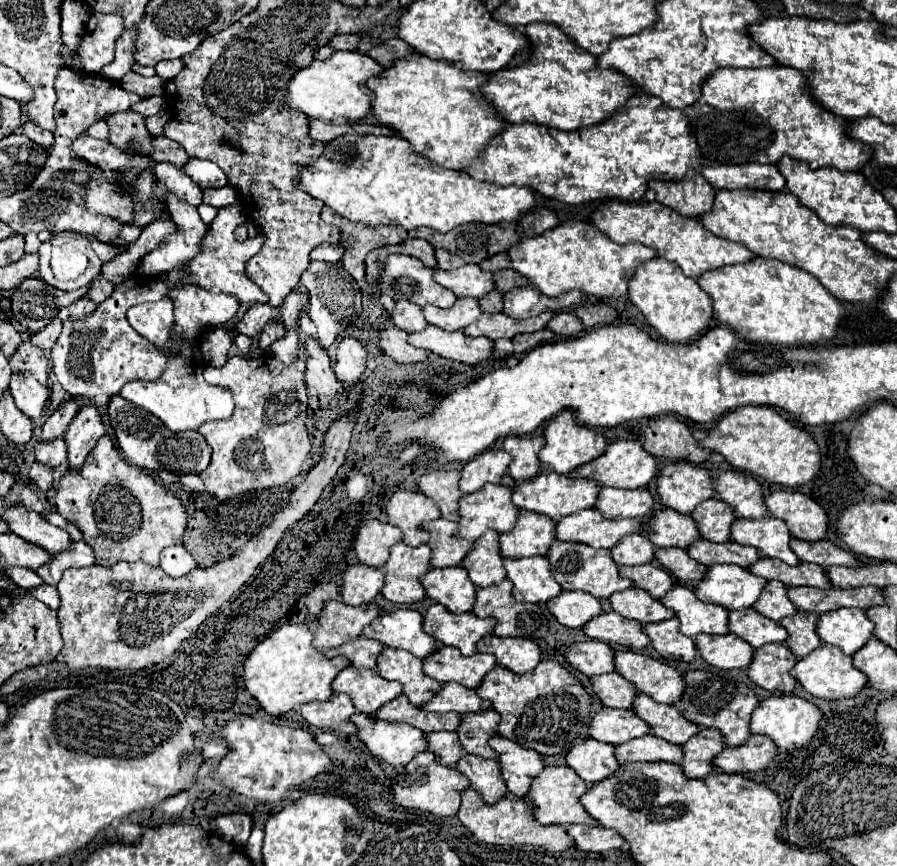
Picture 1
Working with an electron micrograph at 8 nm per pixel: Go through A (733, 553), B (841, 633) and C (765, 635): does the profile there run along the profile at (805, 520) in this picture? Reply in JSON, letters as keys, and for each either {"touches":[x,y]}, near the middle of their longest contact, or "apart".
{"A":"apart","B":"apart","C":"apart"}

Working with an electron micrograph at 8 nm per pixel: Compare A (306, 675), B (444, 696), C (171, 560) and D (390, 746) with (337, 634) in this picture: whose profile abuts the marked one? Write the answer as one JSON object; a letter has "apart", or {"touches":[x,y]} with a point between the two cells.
{"A":{"touches":[314,646]},"B":"apart","C":"apart","D":"apart"}

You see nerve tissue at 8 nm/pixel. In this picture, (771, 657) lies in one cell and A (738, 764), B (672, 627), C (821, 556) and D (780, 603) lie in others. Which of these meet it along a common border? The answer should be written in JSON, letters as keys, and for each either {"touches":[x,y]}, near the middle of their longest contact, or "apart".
{"A":"apart","B":"apart","C":"apart","D":"apart"}

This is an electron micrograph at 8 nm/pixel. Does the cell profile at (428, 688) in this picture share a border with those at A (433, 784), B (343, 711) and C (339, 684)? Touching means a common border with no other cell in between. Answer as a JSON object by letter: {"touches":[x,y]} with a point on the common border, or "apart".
{"A":"apart","B":"apart","C":{"touches":[389,680]}}

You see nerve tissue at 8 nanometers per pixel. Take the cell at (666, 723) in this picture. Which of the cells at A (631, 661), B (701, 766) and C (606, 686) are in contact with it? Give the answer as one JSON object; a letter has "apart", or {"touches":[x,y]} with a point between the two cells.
{"A":{"touches":[655,700]},"B":{"touches":[689,738]},"C":{"touches":[631,700]}}

